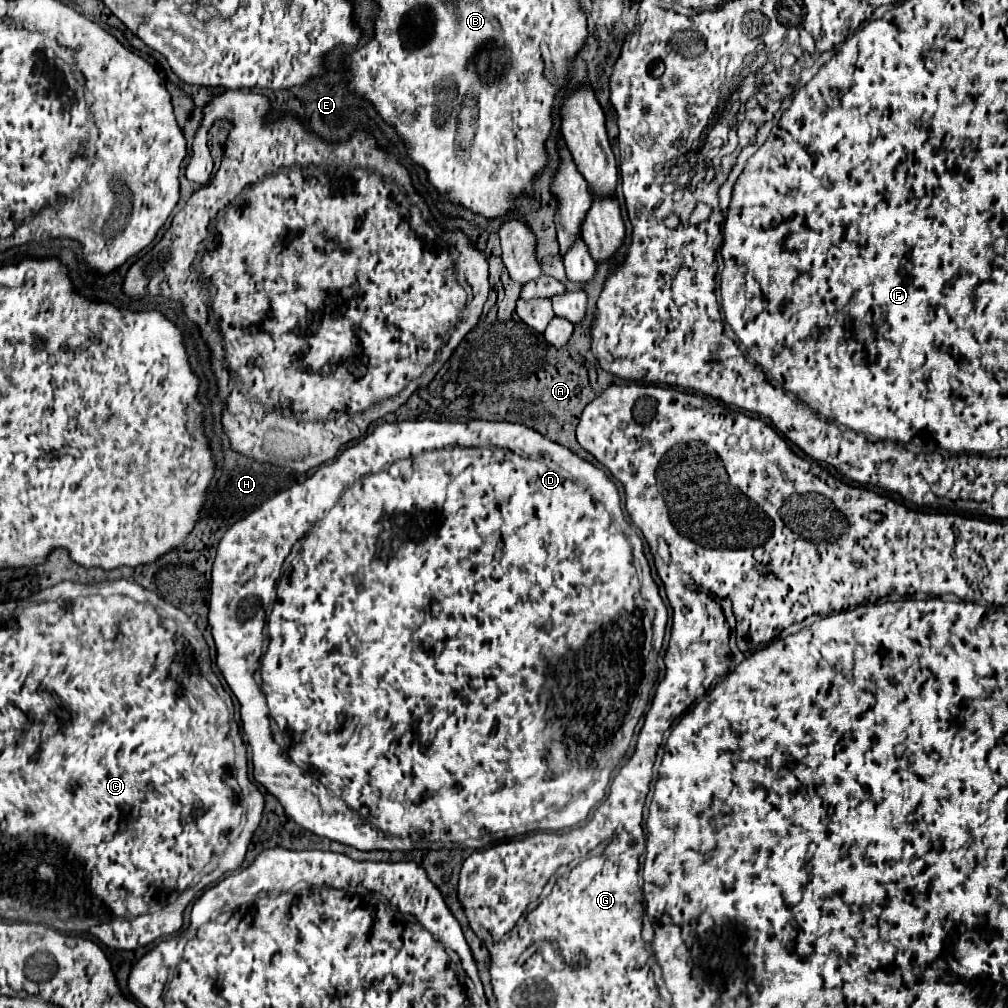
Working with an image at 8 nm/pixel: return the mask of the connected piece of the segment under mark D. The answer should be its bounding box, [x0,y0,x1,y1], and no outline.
[209,420,667,852]

